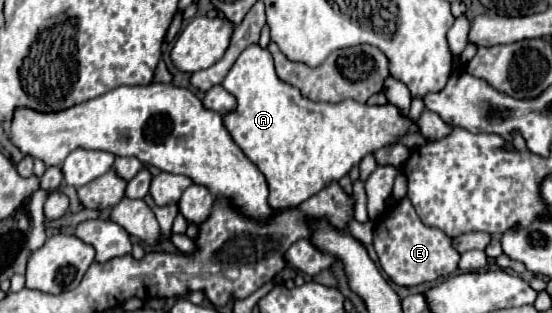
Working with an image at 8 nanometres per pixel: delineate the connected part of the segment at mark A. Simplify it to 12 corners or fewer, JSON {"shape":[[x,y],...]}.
{"shape":[[249,45],[223,117],[271,207],[299,207],[415,123],[313,103]]}

